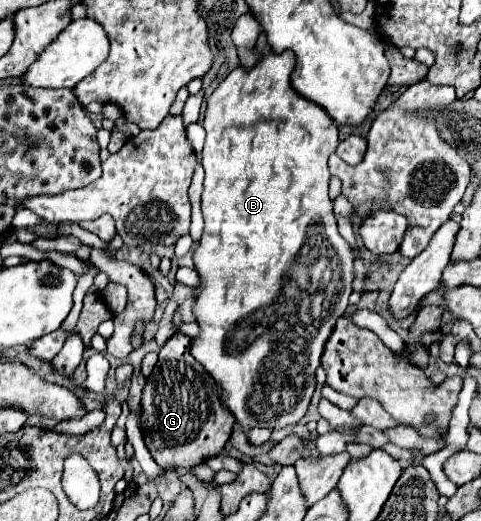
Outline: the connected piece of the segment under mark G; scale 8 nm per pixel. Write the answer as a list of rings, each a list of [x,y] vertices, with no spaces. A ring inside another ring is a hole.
[[[182,333],[172,335],[160,349],[160,359],[142,389],[140,407],[144,443],[164,471],[192,469],[204,463],[218,455],[232,435],[234,417],[220,405],[214,379],[190,355],[190,339]]]

